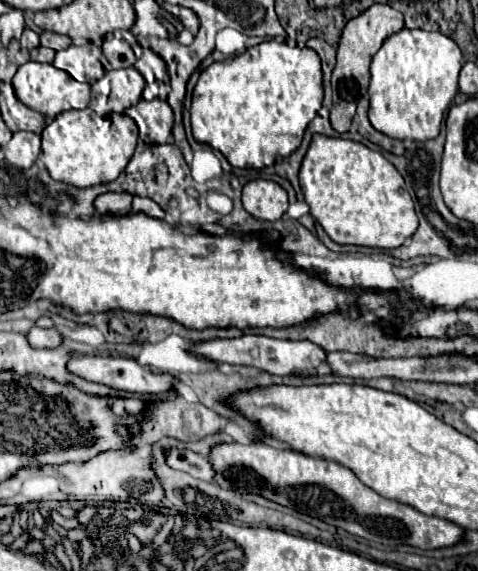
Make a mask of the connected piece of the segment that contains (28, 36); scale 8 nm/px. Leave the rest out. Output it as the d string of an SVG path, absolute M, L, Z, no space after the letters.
M25 28L21 36L21 45L29 50L40 45L40 37L29 28Z

